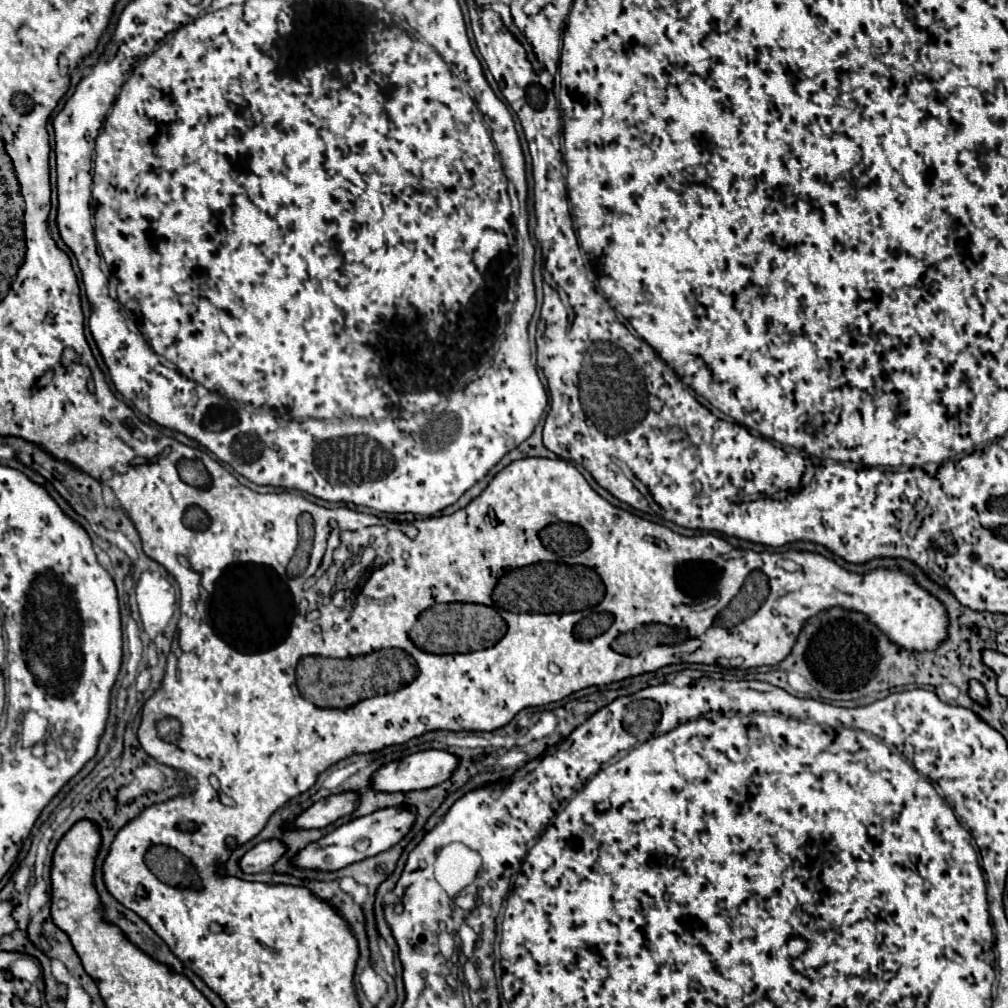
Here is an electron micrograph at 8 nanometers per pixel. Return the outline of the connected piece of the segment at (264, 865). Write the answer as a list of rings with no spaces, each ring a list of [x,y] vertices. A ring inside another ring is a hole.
[[[272,838],[272,840],[264,840],[260,844],[256,844],[250,852],[246,852],[240,860],[240,868],[248,874],[254,872],[264,872],[270,870],[286,852],[288,848],[284,846],[284,842]]]

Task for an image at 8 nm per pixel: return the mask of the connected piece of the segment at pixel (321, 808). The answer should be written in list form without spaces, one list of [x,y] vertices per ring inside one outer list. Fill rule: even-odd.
[[[340,792],[318,800],[314,806],[304,810],[296,820],[296,828],[326,828],[334,820],[352,814],[356,810],[356,792]]]

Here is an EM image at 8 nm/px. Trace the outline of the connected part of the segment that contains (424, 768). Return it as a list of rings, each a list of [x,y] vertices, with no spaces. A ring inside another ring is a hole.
[[[444,750],[416,752],[376,770],[372,788],[380,792],[426,790],[438,786],[440,782],[446,782],[458,764],[460,758]]]

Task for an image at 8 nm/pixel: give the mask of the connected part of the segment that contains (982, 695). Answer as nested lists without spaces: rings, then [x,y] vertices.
[[[976,680],[970,682],[970,698],[976,700],[976,702],[980,702],[982,706],[986,706],[986,690],[984,690],[984,686],[982,686],[980,682],[976,682]]]

